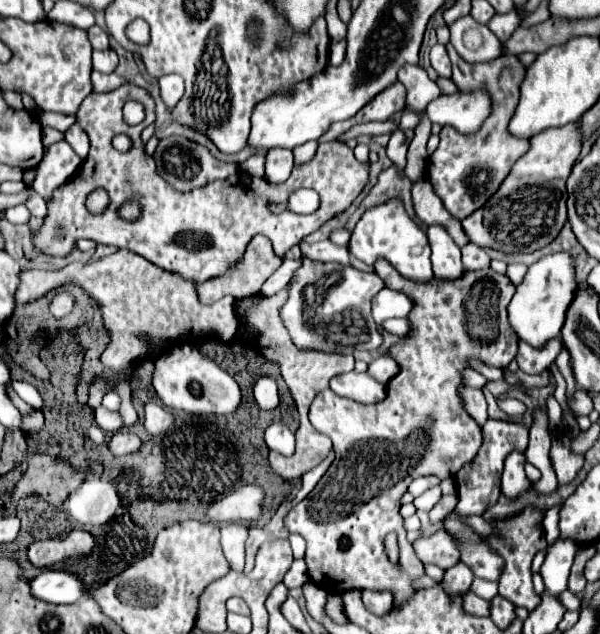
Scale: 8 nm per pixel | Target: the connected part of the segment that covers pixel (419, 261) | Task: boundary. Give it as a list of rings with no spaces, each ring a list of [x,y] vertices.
[[[399,199],[375,205],[363,213],[351,235],[351,253],[365,265],[373,265],[377,259],[387,259],[403,277],[411,281],[429,283],[433,279],[427,235],[409,219]]]

